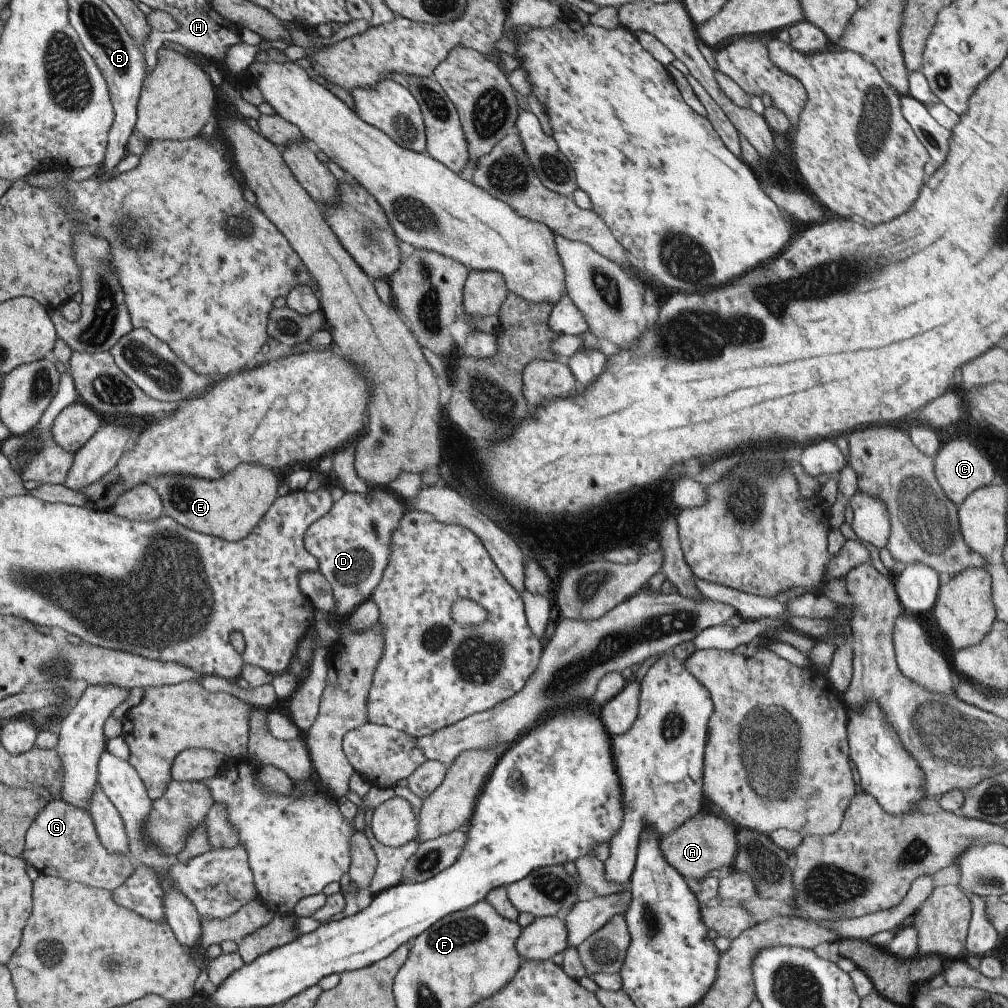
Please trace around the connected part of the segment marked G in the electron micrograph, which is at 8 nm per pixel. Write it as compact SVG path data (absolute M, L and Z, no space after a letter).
M63 800L48 802L28 826L20 857L37 872L107 891L121 886L136 864L130 854L110 853L98 839L89 813Z

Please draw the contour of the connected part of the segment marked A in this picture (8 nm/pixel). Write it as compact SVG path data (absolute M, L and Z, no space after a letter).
M697 813L690 816L673 832L661 836L660 851L664 859L683 878L698 880L711 870L731 870L737 852L736 832L736 826L729 825L728 822L711 813Z

